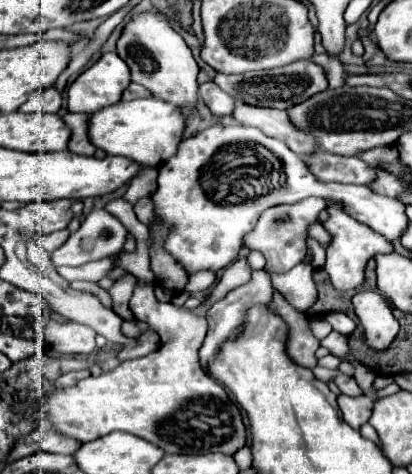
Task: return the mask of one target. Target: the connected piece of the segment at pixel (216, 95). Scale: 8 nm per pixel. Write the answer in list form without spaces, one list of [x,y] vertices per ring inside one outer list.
[[[207,81],[199,87],[199,95],[205,101],[205,105],[211,109],[215,117],[231,115],[235,109],[235,99],[229,97],[225,91],[221,91],[213,81]]]

